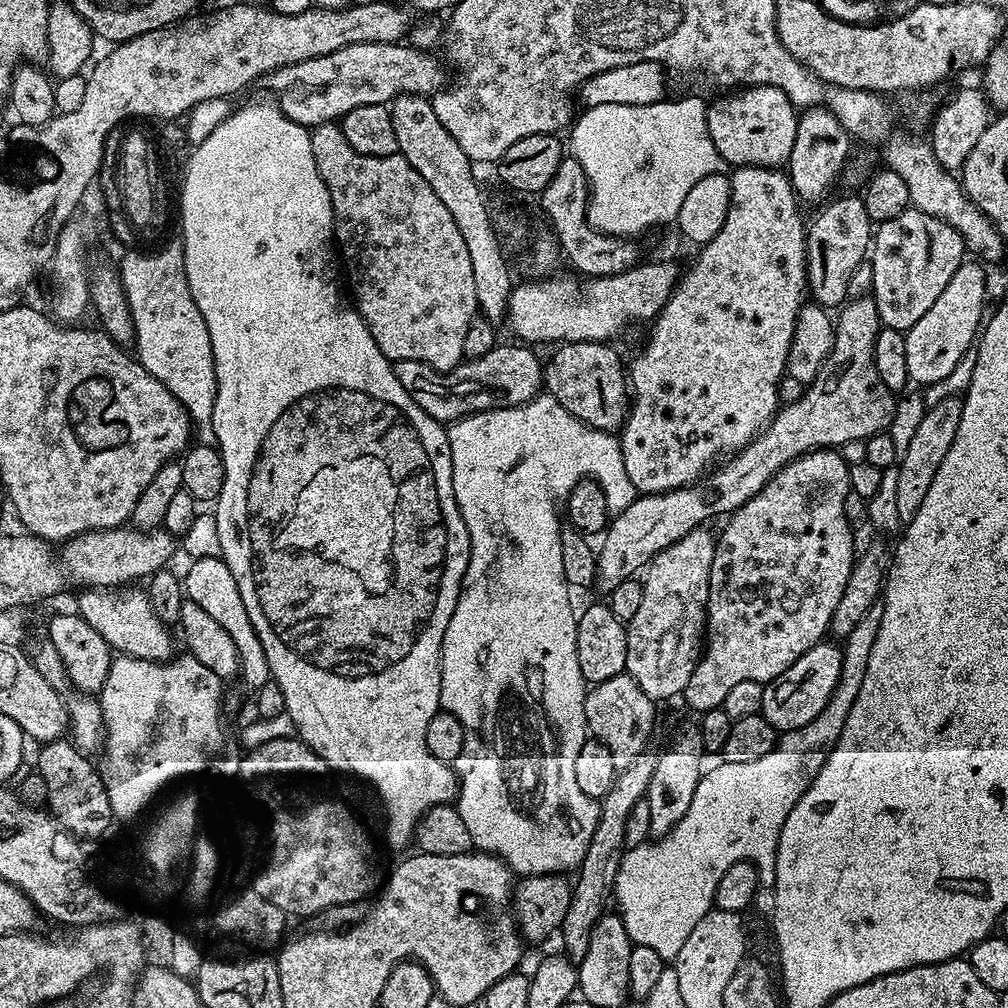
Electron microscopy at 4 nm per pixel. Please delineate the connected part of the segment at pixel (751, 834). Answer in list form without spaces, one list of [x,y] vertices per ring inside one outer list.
[[[810,722],[798,730],[783,733],[774,750],[762,758],[754,758],[754,762],[717,762],[709,772],[707,769],[701,775],[698,790],[694,790],[694,802],[690,802],[690,810],[686,810],[678,826],[655,842],[637,844],[625,851],[616,879],[614,904],[620,907],[620,921],[626,926],[626,934],[633,945],[650,944],[665,962],[675,961],[678,950],[682,950],[682,942],[690,938],[690,930],[694,930],[704,915],[712,911],[718,882],[734,862],[751,860],[760,869],[761,885],[775,885],[776,851],[782,826],[790,810],[794,810],[799,802],[800,795],[822,770],[825,756],[841,734],[840,724]]]

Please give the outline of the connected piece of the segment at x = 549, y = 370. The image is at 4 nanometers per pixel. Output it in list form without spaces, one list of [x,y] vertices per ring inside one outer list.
[[[583,340],[573,344],[561,343],[552,361],[543,365],[543,387],[574,418],[603,432],[615,433],[623,428],[630,407],[630,385],[626,364],[608,342]]]

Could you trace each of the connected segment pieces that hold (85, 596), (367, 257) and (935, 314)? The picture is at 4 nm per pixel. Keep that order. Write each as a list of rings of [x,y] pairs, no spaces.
[[[124,586],[119,590],[84,590],[79,594],[75,607],[78,609],[78,615],[112,648],[113,653],[134,656],[143,660],[159,660],[167,662],[173,659],[172,636],[169,625],[163,624],[154,614],[154,610],[148,601],[147,591],[140,592],[136,586]]]
[[[336,122],[317,124],[311,133],[310,150],[314,150],[318,174],[322,174],[326,190],[330,190],[334,240],[343,267],[344,264],[348,267],[347,287],[356,311],[366,322],[370,334],[374,334],[378,350],[393,362],[413,360],[429,364],[435,371],[449,372],[465,359],[462,341],[466,339],[470,322],[478,315],[470,254],[458,225],[450,218],[450,210],[442,206],[426,178],[422,178],[404,156],[358,154],[358,150],[346,142]]]
[[[965,262],[954,270],[954,278],[938,294],[934,306],[914,322],[911,330],[904,333],[906,342],[906,370],[913,385],[927,386],[946,378],[961,361],[966,348],[977,343],[978,322],[986,303],[988,292],[984,285],[985,265],[980,262]]]

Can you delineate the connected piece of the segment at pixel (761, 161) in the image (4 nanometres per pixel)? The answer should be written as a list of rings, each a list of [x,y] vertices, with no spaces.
[[[765,84],[748,86],[721,96],[724,96],[721,100],[708,104],[708,129],[710,138],[718,154],[724,159],[725,165],[736,168],[780,168],[787,165],[790,150],[794,150],[794,134],[798,119],[797,109],[792,107],[790,98],[786,98],[782,90]]]

